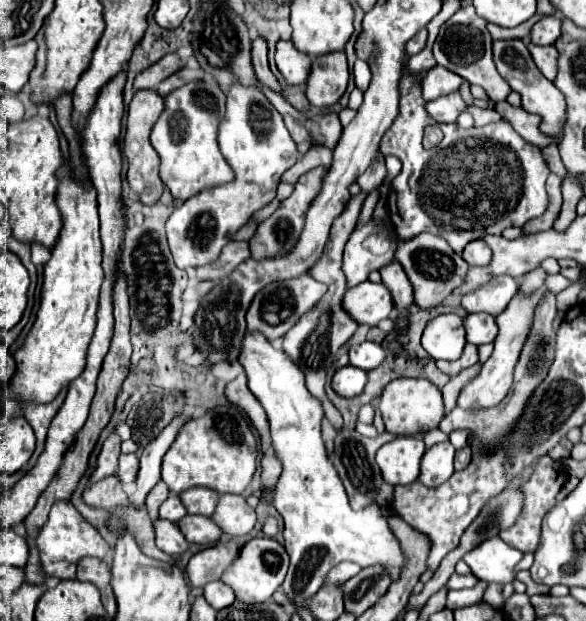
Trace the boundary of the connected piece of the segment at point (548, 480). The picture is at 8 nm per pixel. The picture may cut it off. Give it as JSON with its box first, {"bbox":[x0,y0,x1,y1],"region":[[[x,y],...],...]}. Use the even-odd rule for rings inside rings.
{"bbox":[499,456,567,552],"region":[[[543,456],[539,460],[537,470],[533,472],[531,480],[527,484],[523,484],[523,494],[525,494],[523,512],[513,528],[503,530],[499,534],[501,540],[507,540],[507,544],[511,544],[513,548],[517,548],[521,552],[535,552],[539,546],[539,538],[541,538],[541,520],[555,506],[555,496],[561,490],[561,486],[565,484],[565,480],[567,480],[567,468],[563,466],[563,462],[557,462],[557,460],[551,460],[549,456]]]}

